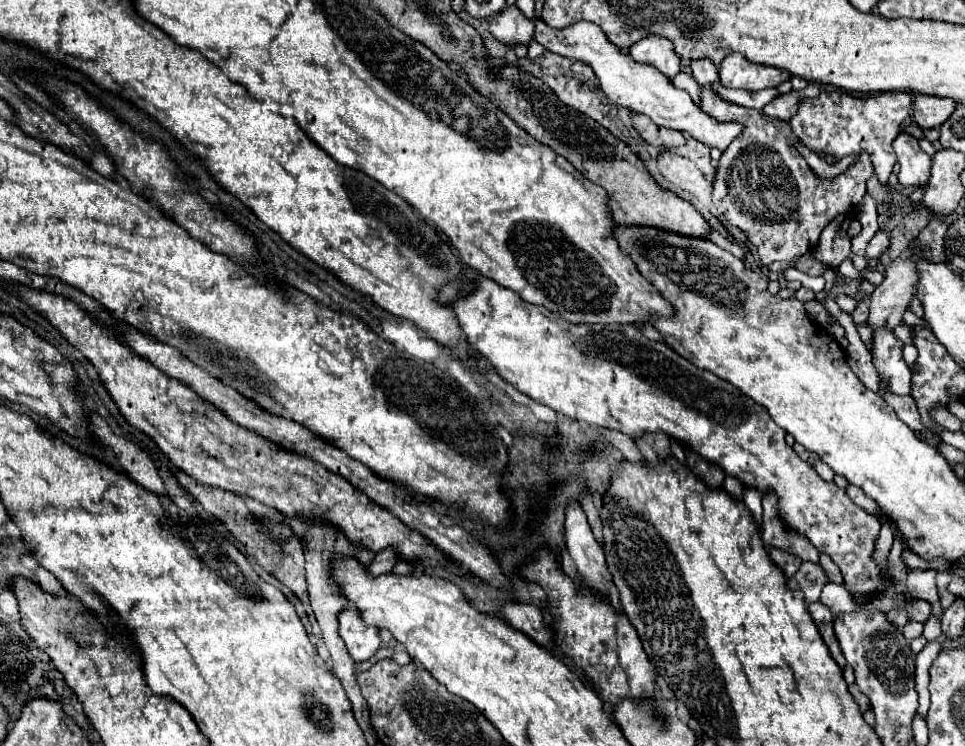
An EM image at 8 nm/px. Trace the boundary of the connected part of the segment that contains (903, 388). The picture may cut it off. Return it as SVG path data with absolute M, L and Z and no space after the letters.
M878 329L872 345L872 363L880 377L880 389L894 395L910 395L910 367L902 359L904 343L892 335L892 329Z

